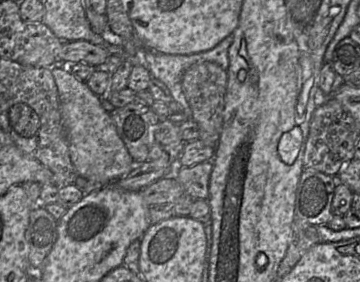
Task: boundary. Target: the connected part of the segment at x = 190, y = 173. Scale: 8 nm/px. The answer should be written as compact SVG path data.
M213 159L184 167L175 161L172 170L165 177L176 177L184 188L185 195L194 199L208 199L209 181L213 170Z

